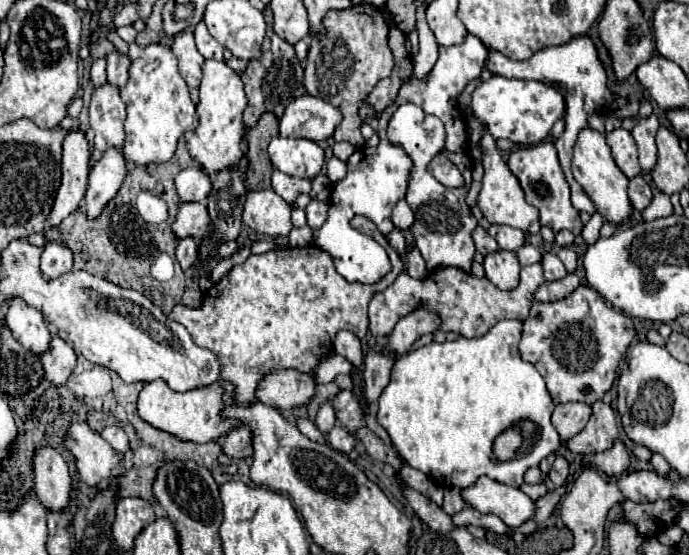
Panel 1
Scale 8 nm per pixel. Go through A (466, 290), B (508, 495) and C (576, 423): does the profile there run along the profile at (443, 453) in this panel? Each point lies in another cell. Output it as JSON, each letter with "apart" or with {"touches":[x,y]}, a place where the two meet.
{"A":{"touches":[489,328]},"B":{"touches":[491,479]},"C":{"touches":[555,427]}}

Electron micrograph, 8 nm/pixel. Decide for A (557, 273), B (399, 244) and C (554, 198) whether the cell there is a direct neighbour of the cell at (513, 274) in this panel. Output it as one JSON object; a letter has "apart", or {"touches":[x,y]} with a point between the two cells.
{"A":"apart","B":"apart","C":"apart"}

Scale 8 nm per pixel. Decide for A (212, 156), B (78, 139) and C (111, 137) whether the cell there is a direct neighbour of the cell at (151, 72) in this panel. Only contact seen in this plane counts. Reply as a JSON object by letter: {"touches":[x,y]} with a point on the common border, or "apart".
{"A":{"touches":[197,124]},"B":"apart","C":{"touches":[125,118]}}

